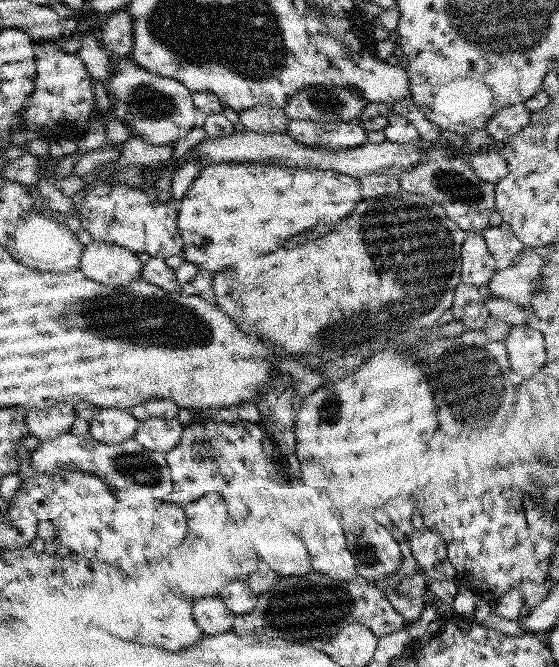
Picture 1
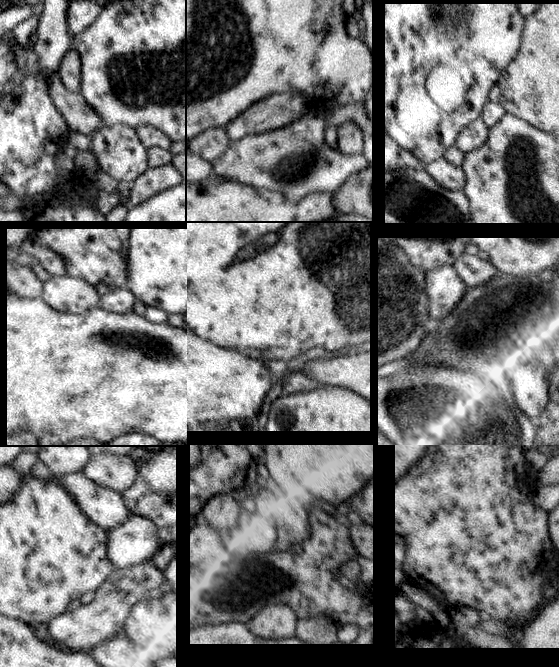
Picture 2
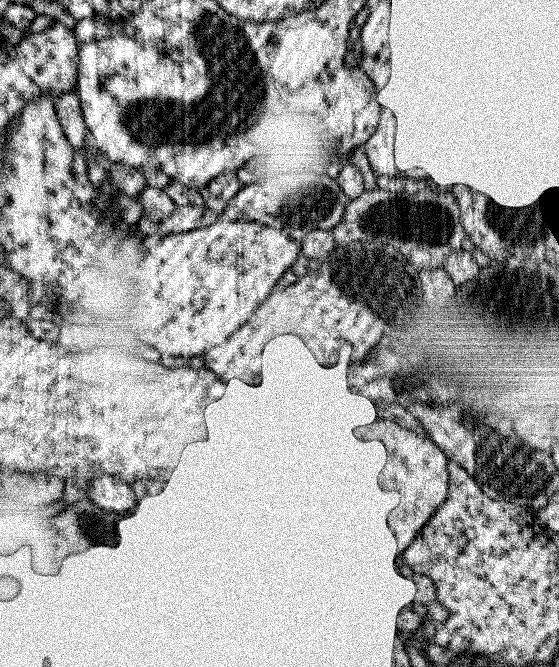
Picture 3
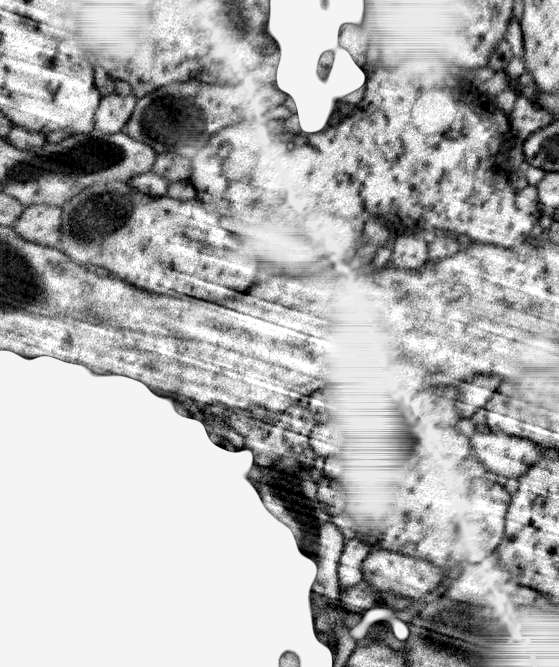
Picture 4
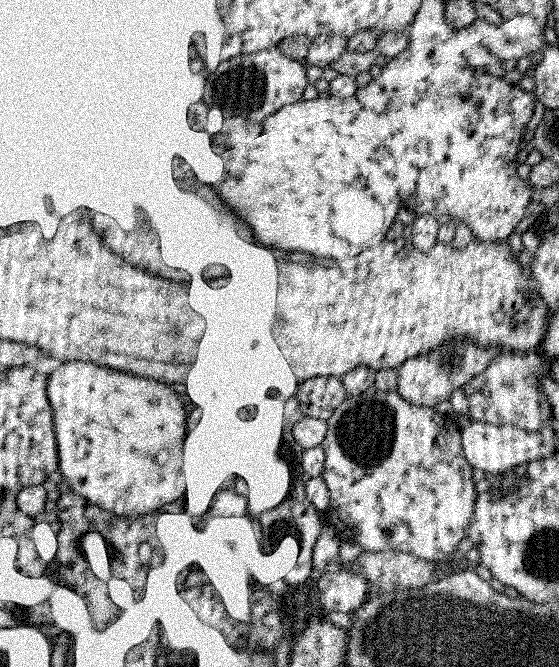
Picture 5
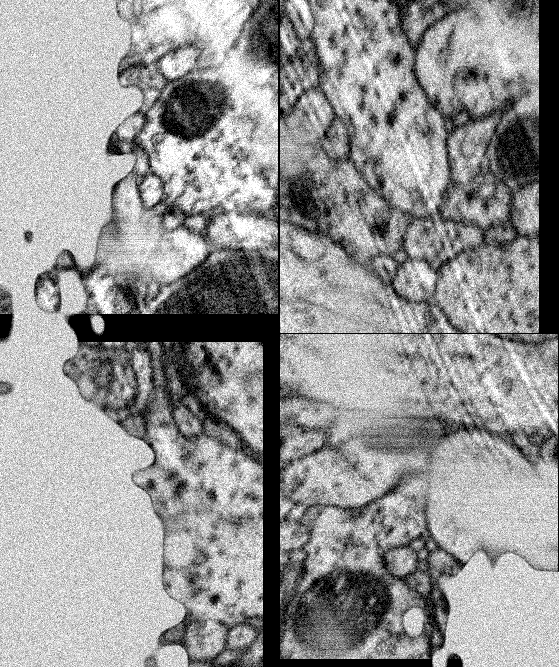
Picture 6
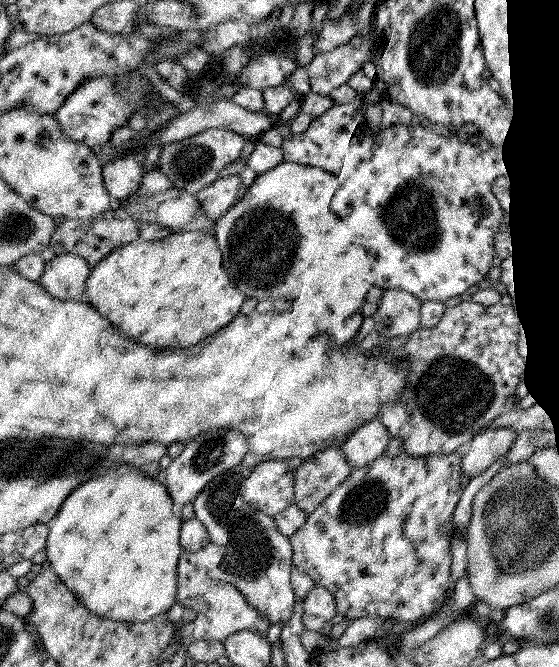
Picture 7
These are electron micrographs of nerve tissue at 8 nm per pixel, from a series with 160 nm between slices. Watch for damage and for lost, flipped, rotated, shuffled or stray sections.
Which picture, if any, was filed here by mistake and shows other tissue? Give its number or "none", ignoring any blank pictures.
none

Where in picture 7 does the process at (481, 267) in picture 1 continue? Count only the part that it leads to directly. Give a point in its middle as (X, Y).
(65, 277)

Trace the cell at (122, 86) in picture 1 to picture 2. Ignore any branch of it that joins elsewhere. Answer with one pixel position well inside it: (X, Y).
(118, 152)

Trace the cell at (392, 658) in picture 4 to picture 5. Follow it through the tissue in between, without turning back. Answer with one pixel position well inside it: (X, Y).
(318, 650)

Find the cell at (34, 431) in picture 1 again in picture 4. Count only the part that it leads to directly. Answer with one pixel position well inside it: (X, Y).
(445, 407)

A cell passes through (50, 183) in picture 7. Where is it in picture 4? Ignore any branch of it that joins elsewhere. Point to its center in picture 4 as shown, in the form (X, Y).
(16, 4)

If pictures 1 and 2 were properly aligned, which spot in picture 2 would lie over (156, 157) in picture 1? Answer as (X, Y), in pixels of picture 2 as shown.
(109, 193)

